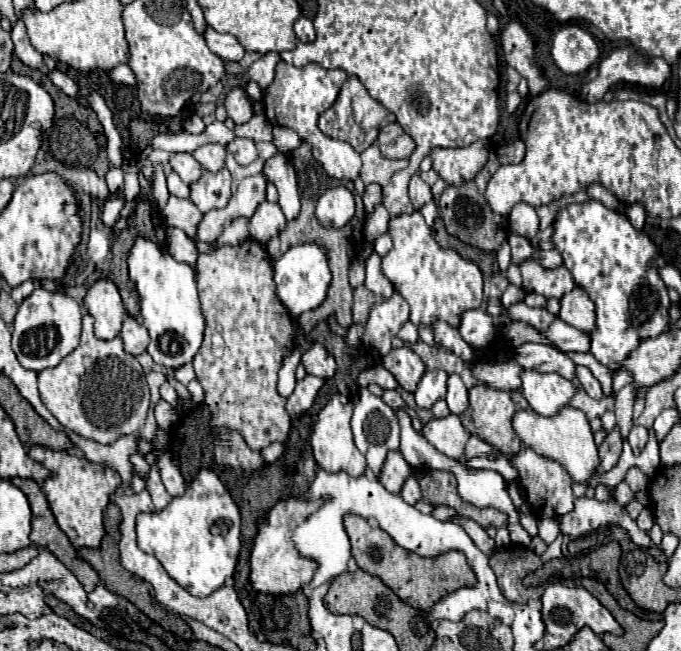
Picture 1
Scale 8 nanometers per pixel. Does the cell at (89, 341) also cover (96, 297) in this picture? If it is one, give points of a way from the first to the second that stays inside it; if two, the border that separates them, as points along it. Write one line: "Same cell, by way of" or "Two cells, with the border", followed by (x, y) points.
Two cells, with the border (83, 311), (87, 311), (93, 316), (94, 333), (97, 338), (113, 340), (113, 338), (119, 336)

